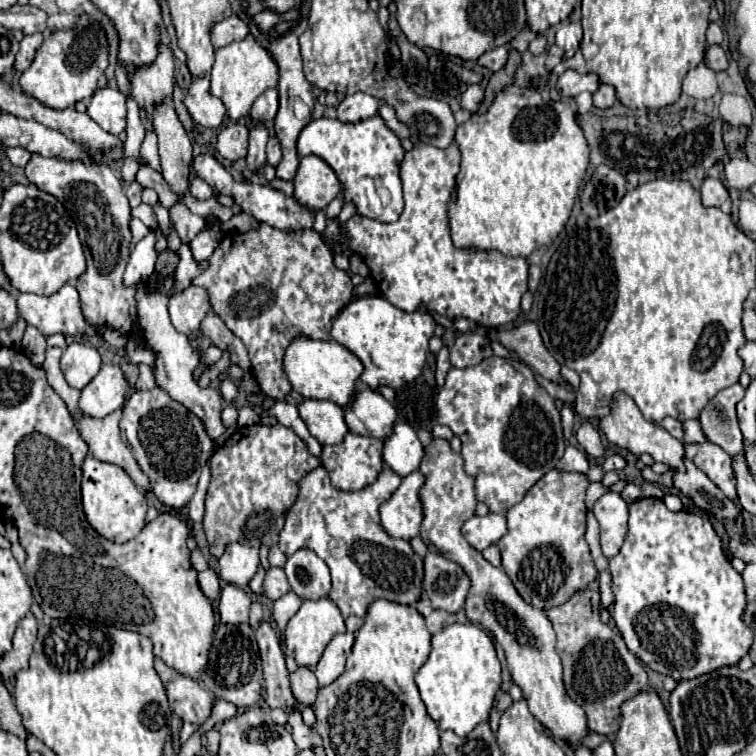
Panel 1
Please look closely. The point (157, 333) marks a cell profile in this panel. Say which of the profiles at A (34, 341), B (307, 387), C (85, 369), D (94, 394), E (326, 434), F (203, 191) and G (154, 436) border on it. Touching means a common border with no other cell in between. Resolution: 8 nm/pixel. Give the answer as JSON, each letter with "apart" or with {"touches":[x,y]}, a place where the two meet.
{"A":"apart","B":"apart","C":"apart","D":"apart","E":"apart","F":"apart","G":{"touches":[188,409]}}

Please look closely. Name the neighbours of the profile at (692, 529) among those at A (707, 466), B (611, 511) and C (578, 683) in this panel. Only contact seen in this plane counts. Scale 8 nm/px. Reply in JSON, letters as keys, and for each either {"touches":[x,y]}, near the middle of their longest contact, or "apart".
{"A":"apart","B":{"touches":[626,536]},"C":{"touches":[629,649]}}

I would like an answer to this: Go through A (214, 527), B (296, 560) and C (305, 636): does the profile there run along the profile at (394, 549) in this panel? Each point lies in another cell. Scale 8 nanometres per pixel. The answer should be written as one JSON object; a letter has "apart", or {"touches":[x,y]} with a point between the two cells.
{"A":{"touches":[294,502]},"B":{"touches":[321,560]},"C":{"touches":[336,605]}}

